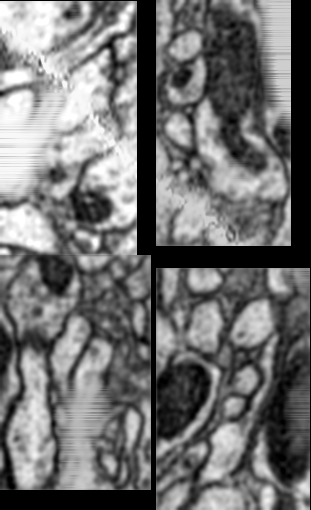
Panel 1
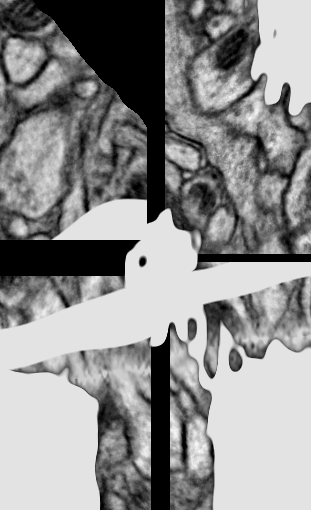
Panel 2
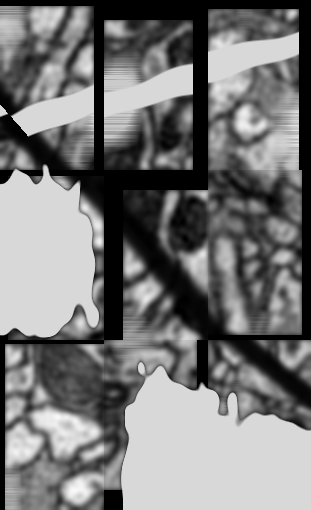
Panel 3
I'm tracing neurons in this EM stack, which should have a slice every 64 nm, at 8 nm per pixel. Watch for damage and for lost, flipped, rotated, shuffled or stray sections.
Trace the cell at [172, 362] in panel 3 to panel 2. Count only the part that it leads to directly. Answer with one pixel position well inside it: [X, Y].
[223, 74]

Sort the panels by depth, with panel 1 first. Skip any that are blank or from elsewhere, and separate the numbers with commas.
1, 2, 3

